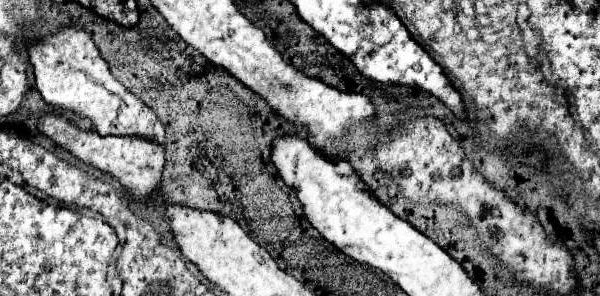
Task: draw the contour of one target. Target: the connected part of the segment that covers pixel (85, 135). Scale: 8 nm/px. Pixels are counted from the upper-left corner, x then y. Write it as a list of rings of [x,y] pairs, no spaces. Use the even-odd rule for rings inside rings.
[[[62,116],[40,118],[38,130],[44,136],[58,142],[60,146],[64,146],[66,150],[70,150],[82,162],[116,176],[122,186],[130,188],[130,192],[136,200],[152,196],[154,188],[160,184],[162,168],[164,168],[164,162],[166,162],[164,160],[164,148],[150,142],[150,140],[142,140],[138,136],[98,136],[96,132],[82,132]]]

